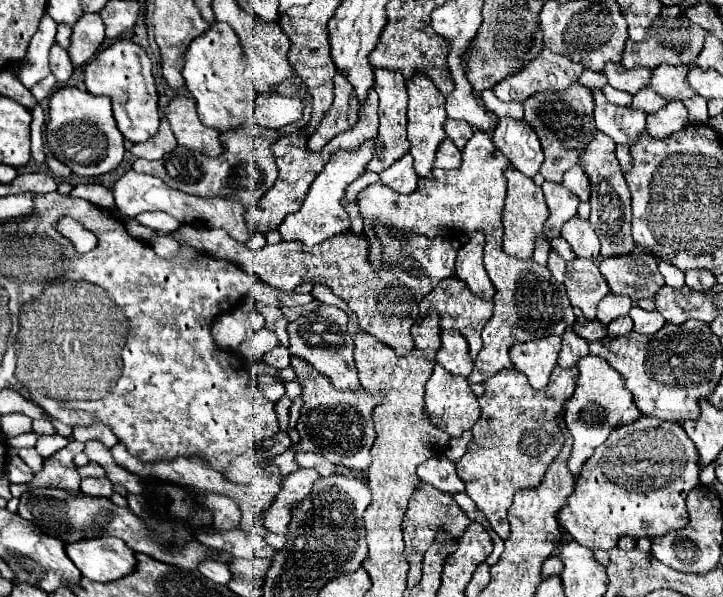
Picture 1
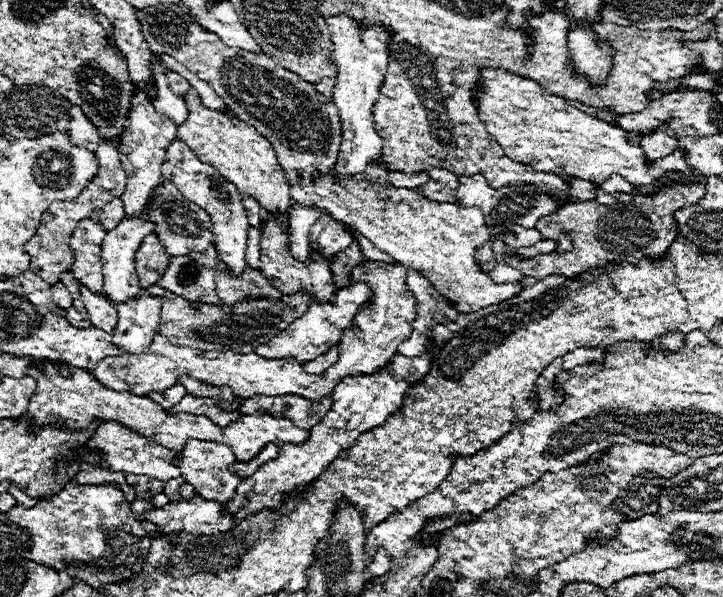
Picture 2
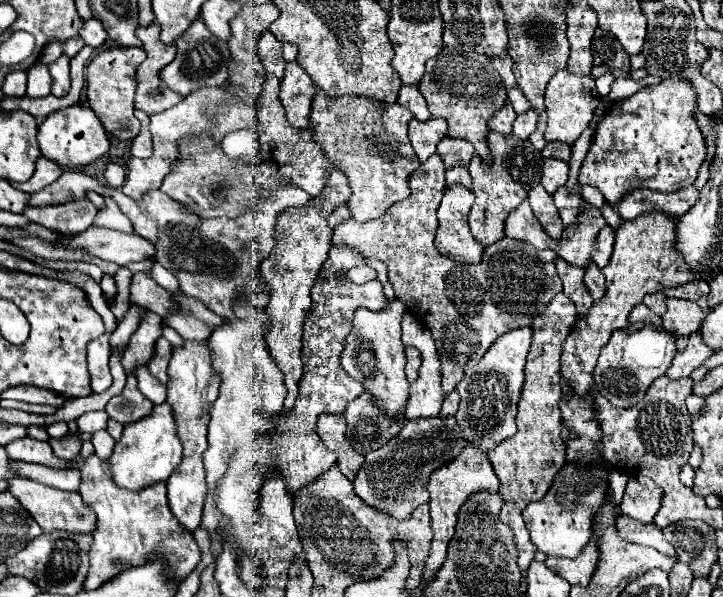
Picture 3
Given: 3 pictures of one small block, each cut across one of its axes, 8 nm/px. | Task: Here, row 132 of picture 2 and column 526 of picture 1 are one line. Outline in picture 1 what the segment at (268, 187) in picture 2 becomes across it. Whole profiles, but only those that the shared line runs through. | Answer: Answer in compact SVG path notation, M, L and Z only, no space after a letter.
M508 168L506 170L506 180L508 180L508 194L506 194L506 206L504 206L504 252L514 258L532 258L532 252L536 248L538 238L544 236L544 222L548 216L548 208L542 196L542 188L538 188L532 178L518 174L516 170Z

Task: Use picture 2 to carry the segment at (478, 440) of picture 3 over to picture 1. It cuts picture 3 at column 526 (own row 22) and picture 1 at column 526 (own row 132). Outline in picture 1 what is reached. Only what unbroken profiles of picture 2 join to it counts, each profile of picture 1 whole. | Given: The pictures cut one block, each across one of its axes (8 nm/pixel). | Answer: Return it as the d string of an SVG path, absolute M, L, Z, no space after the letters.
M546 336L540 340L512 346L510 358L514 362L514 368L528 378L532 388L540 390L548 384L548 378L556 368L560 342L560 336Z

